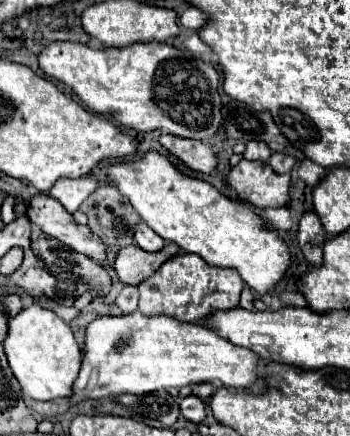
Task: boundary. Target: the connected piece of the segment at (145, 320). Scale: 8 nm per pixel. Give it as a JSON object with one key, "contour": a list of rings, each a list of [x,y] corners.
{"contour":[[[134,311],[122,317],[98,317],[86,329],[86,351],[82,359],[80,375],[74,383],[74,395],[70,399],[54,399],[54,401],[34,401],[32,409],[44,417],[56,417],[64,413],[72,403],[84,399],[100,399],[108,395],[122,395],[122,393],[136,393],[144,395],[156,389],[168,387],[184,387],[184,385],[198,385],[198,383],[220,383],[224,387],[234,389],[250,389],[258,381],[258,361],[260,357],[244,347],[236,347],[216,335],[206,325],[186,323],[172,315],[142,315]]]}

